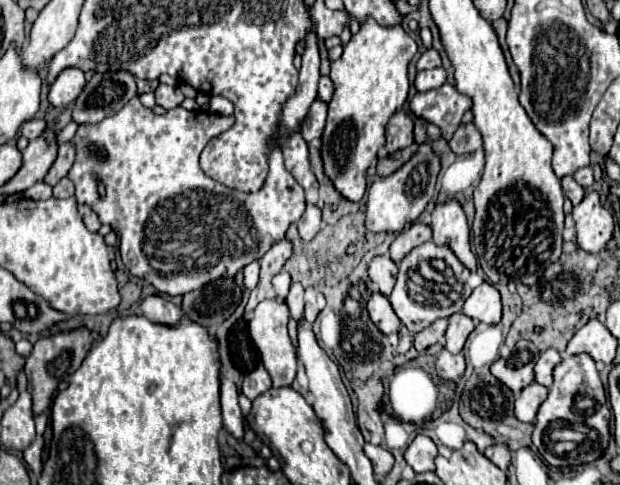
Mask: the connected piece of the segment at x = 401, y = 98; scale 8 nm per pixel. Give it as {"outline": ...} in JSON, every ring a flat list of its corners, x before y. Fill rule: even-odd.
{"outline":[[368,18,360,32,344,46,344,54,332,62,330,78,334,82,334,96,328,104,328,122,322,134,322,164,324,174,334,184,336,192,360,202,366,192,366,170,376,162,378,150,384,146,384,130,390,116,406,102,408,96,408,62,418,46,402,26,384,28]]}

